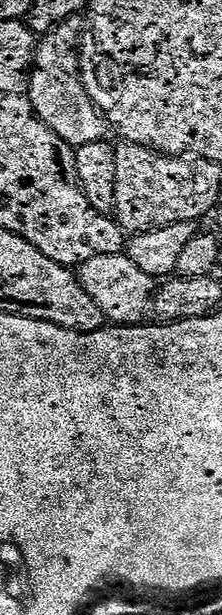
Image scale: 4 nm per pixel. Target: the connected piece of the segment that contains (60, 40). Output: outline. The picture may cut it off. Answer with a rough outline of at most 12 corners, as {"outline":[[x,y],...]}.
{"outline":[[77,17],[37,43],[34,114],[72,147],[107,137],[82,83]]}

